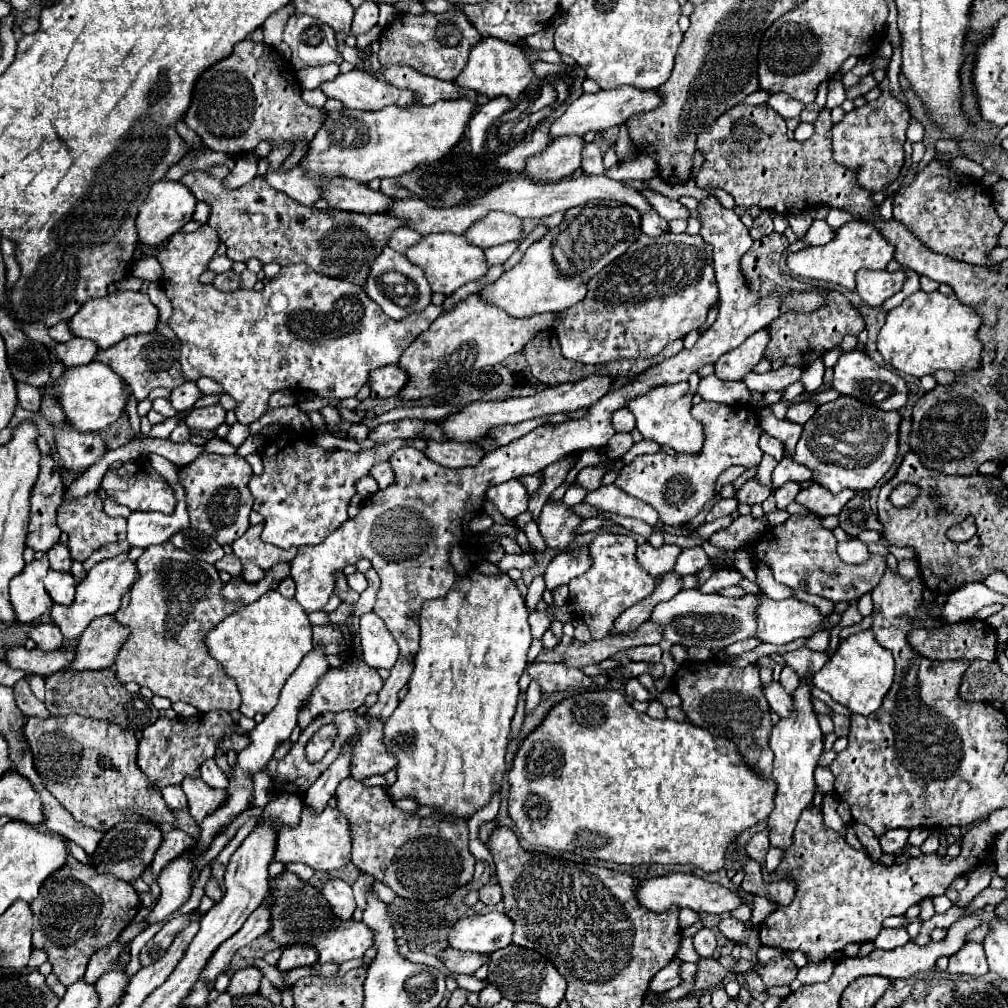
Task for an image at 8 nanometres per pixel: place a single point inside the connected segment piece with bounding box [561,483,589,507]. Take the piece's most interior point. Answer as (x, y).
(575, 494)

